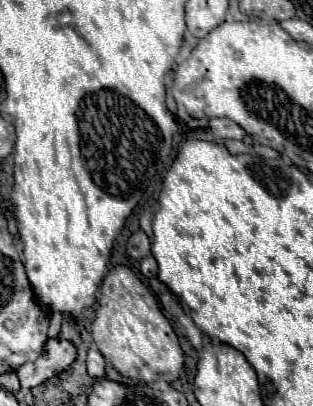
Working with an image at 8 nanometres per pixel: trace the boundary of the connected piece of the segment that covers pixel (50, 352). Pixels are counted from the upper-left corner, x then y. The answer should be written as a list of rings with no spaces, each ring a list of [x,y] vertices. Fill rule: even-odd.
[[[58,337],[48,339],[44,343],[44,353],[36,361],[18,367],[16,373],[22,379],[20,381],[22,389],[38,387],[50,377],[56,377],[76,361],[76,355],[78,355],[78,347],[72,341],[58,339]]]

